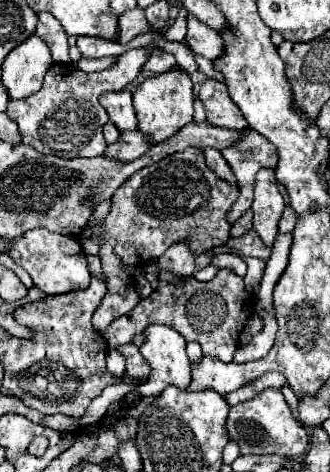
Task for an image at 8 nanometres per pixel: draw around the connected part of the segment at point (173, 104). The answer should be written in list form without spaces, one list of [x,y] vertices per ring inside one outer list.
[[[168,70],[164,74],[156,74],[144,80],[134,92],[134,110],[140,132],[148,138],[152,146],[164,142],[164,138],[170,138],[182,126],[192,122],[192,102],[192,80],[184,70]]]

